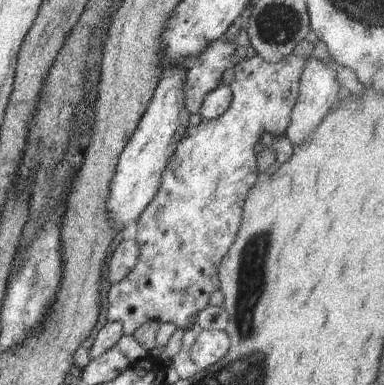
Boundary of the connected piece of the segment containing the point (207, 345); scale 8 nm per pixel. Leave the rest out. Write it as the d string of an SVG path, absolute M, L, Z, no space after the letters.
M206 330L197 335L189 355L199 369L205 369L222 360L228 352L228 335L221 330Z

